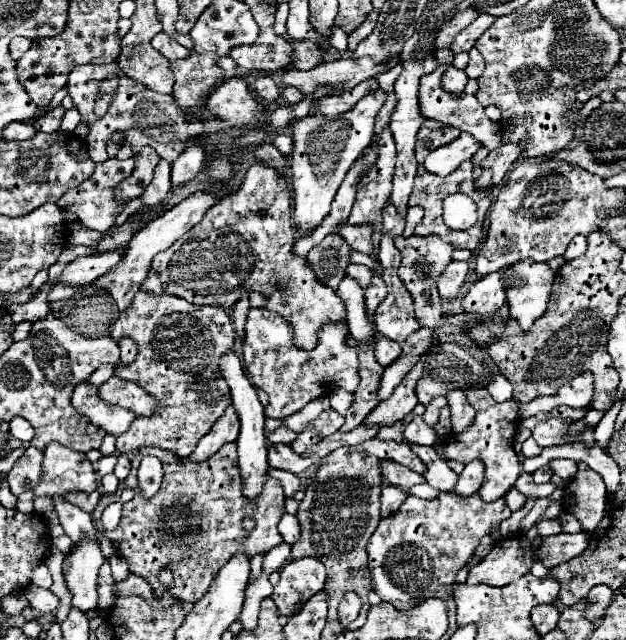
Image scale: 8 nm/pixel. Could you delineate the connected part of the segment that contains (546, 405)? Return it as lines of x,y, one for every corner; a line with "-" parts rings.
585,371
585,373
577,375
575,379
567,381
557,391
557,395
537,399
537,409
539,411
551,411
557,405
581,409
581,407
589,407
591,397
593,397
593,375
591,375
591,371

